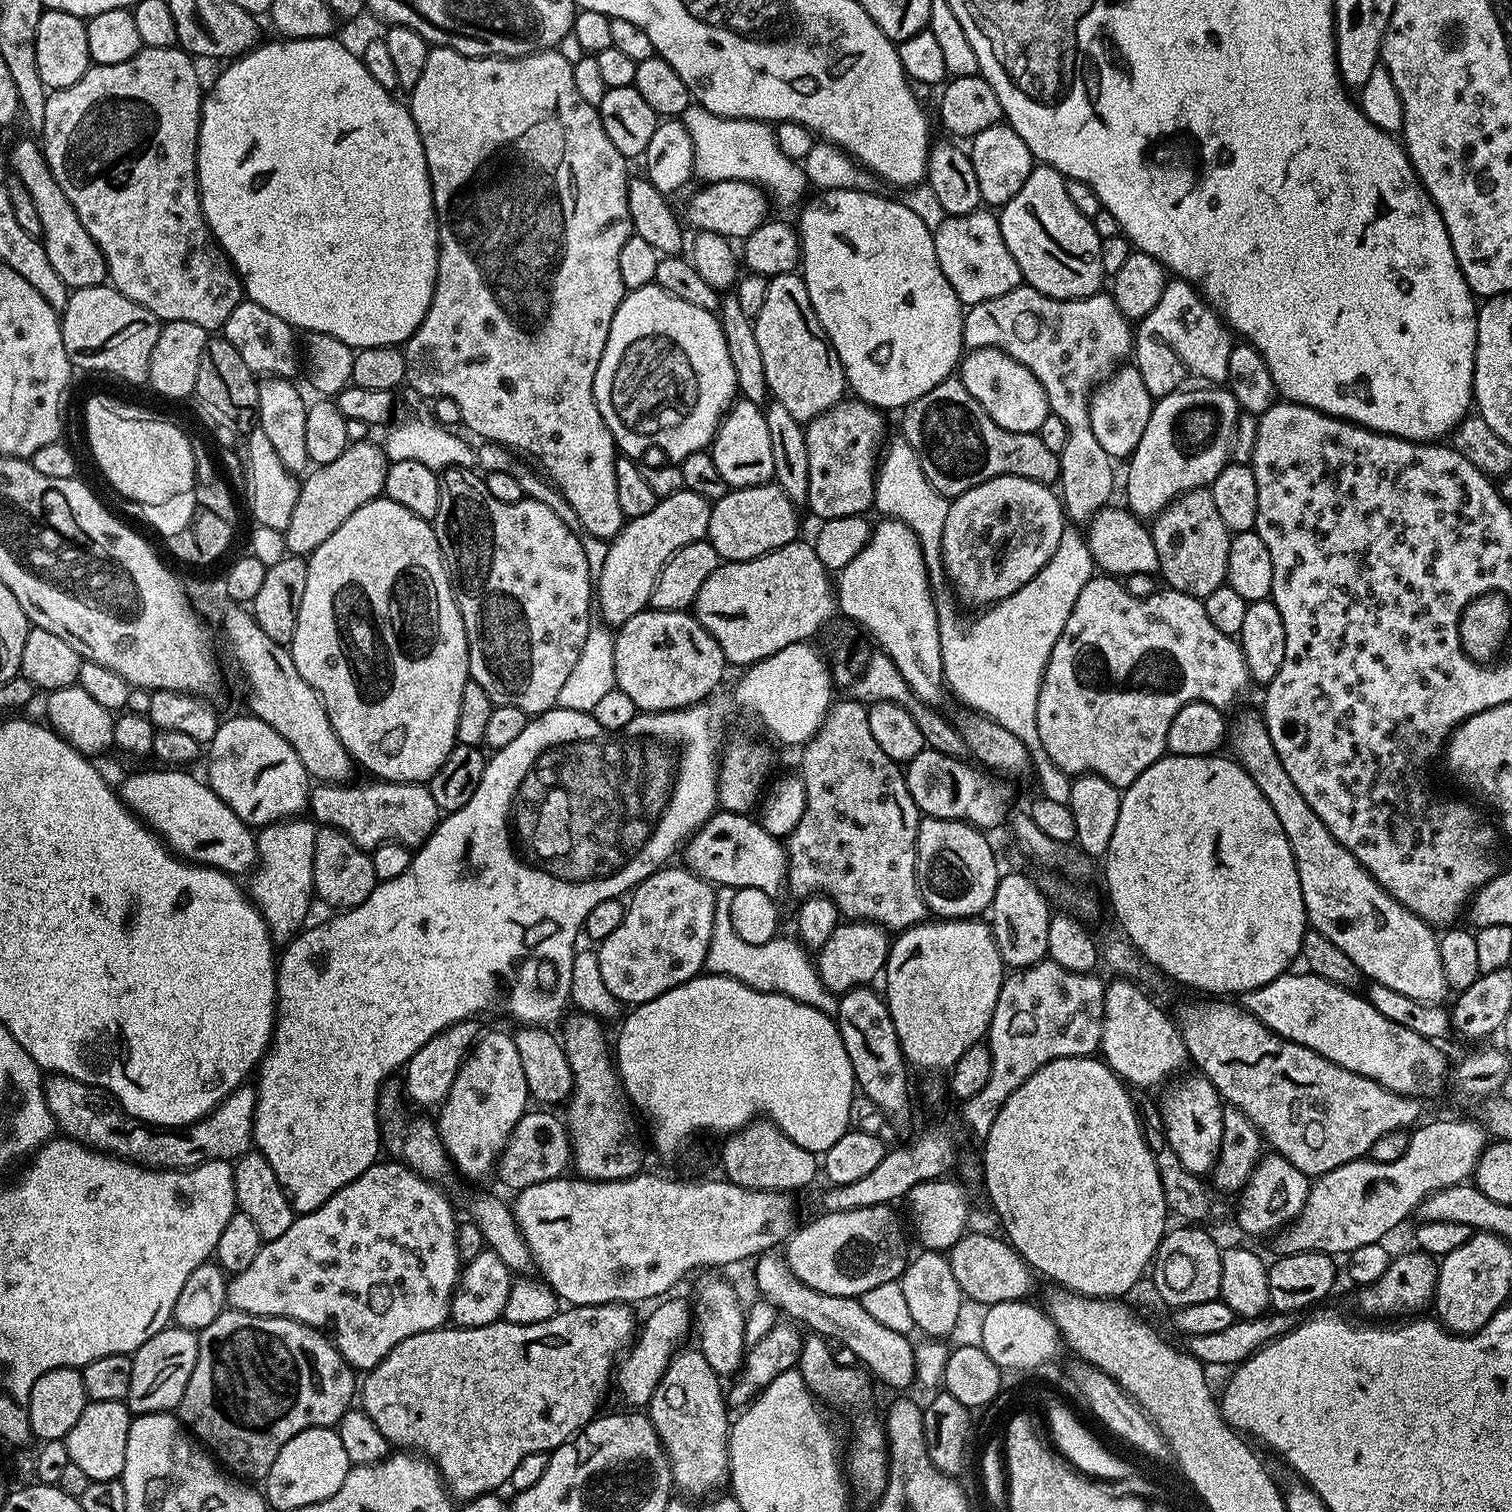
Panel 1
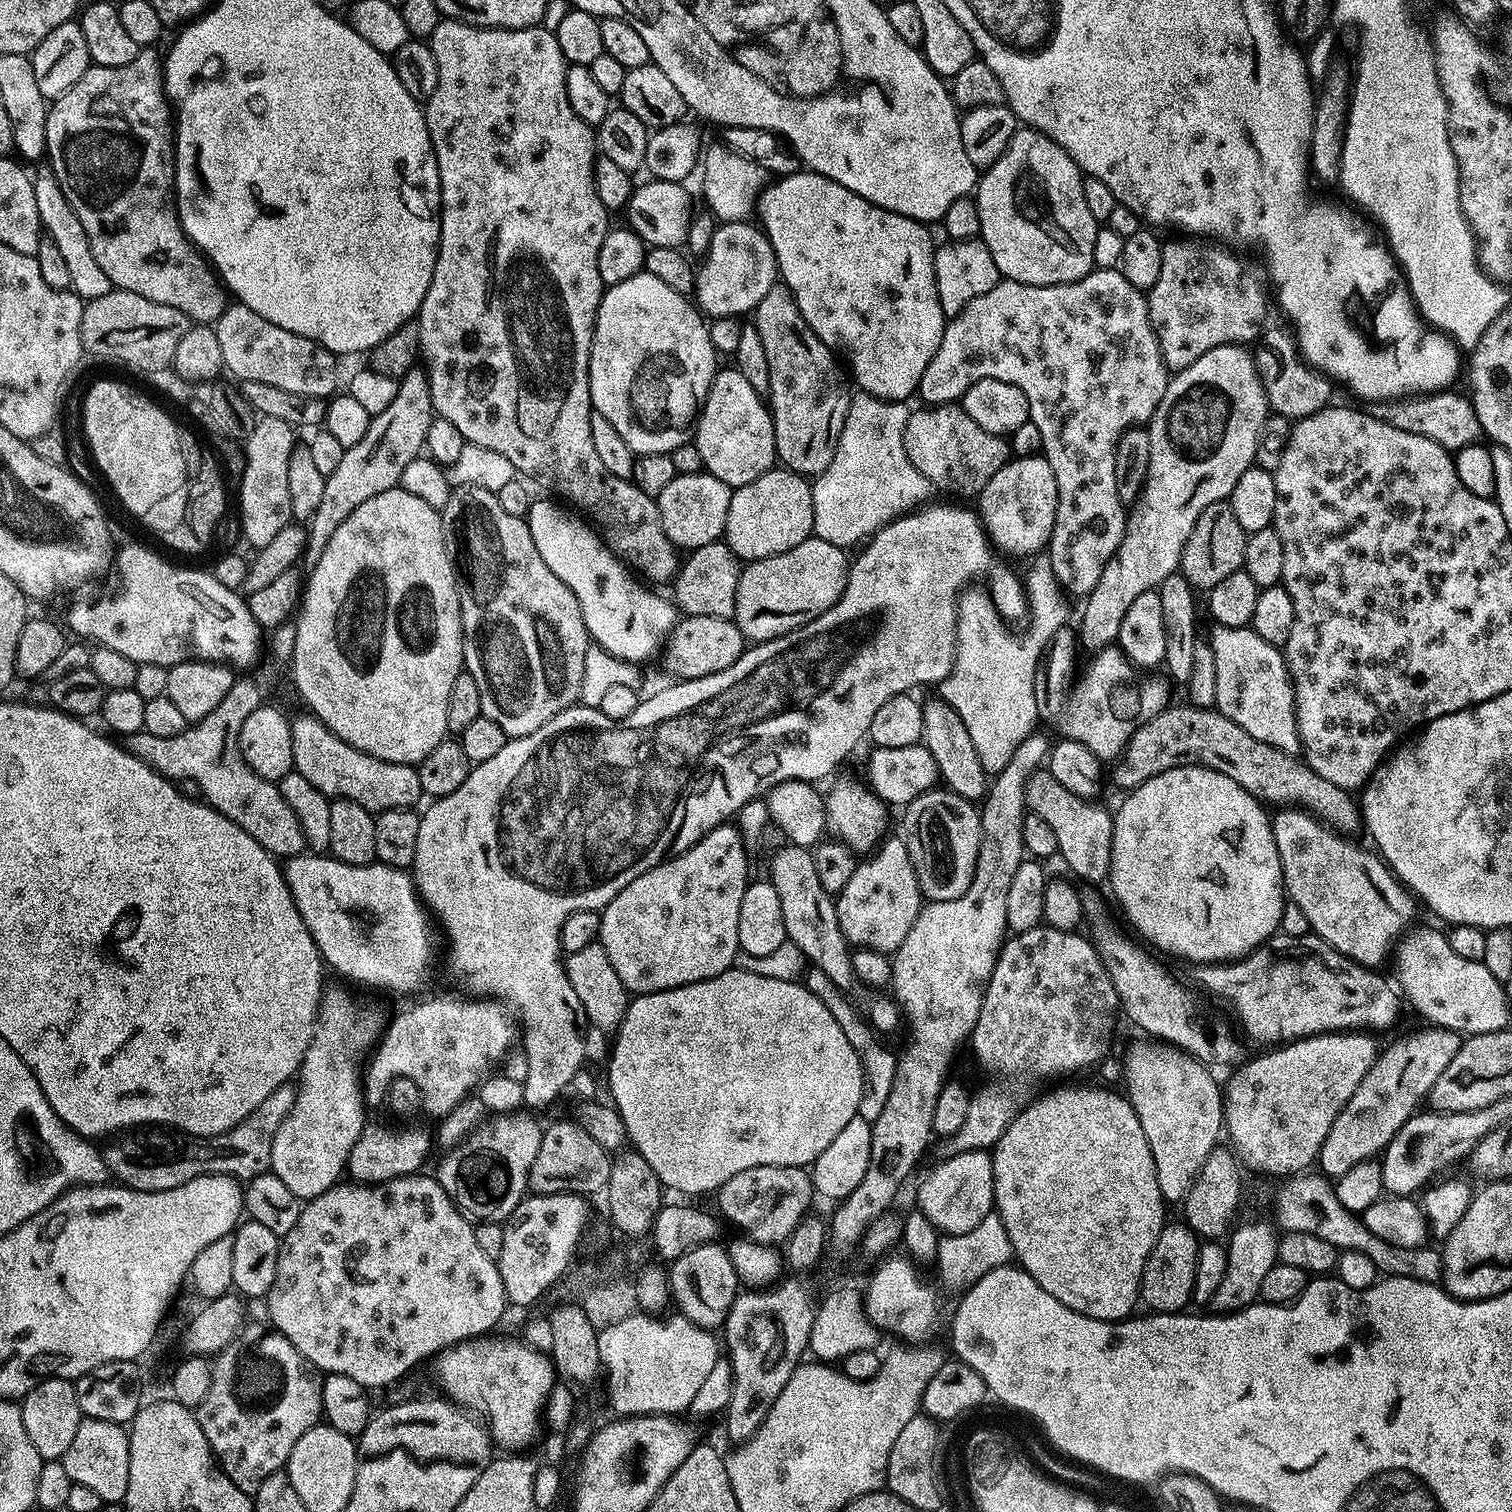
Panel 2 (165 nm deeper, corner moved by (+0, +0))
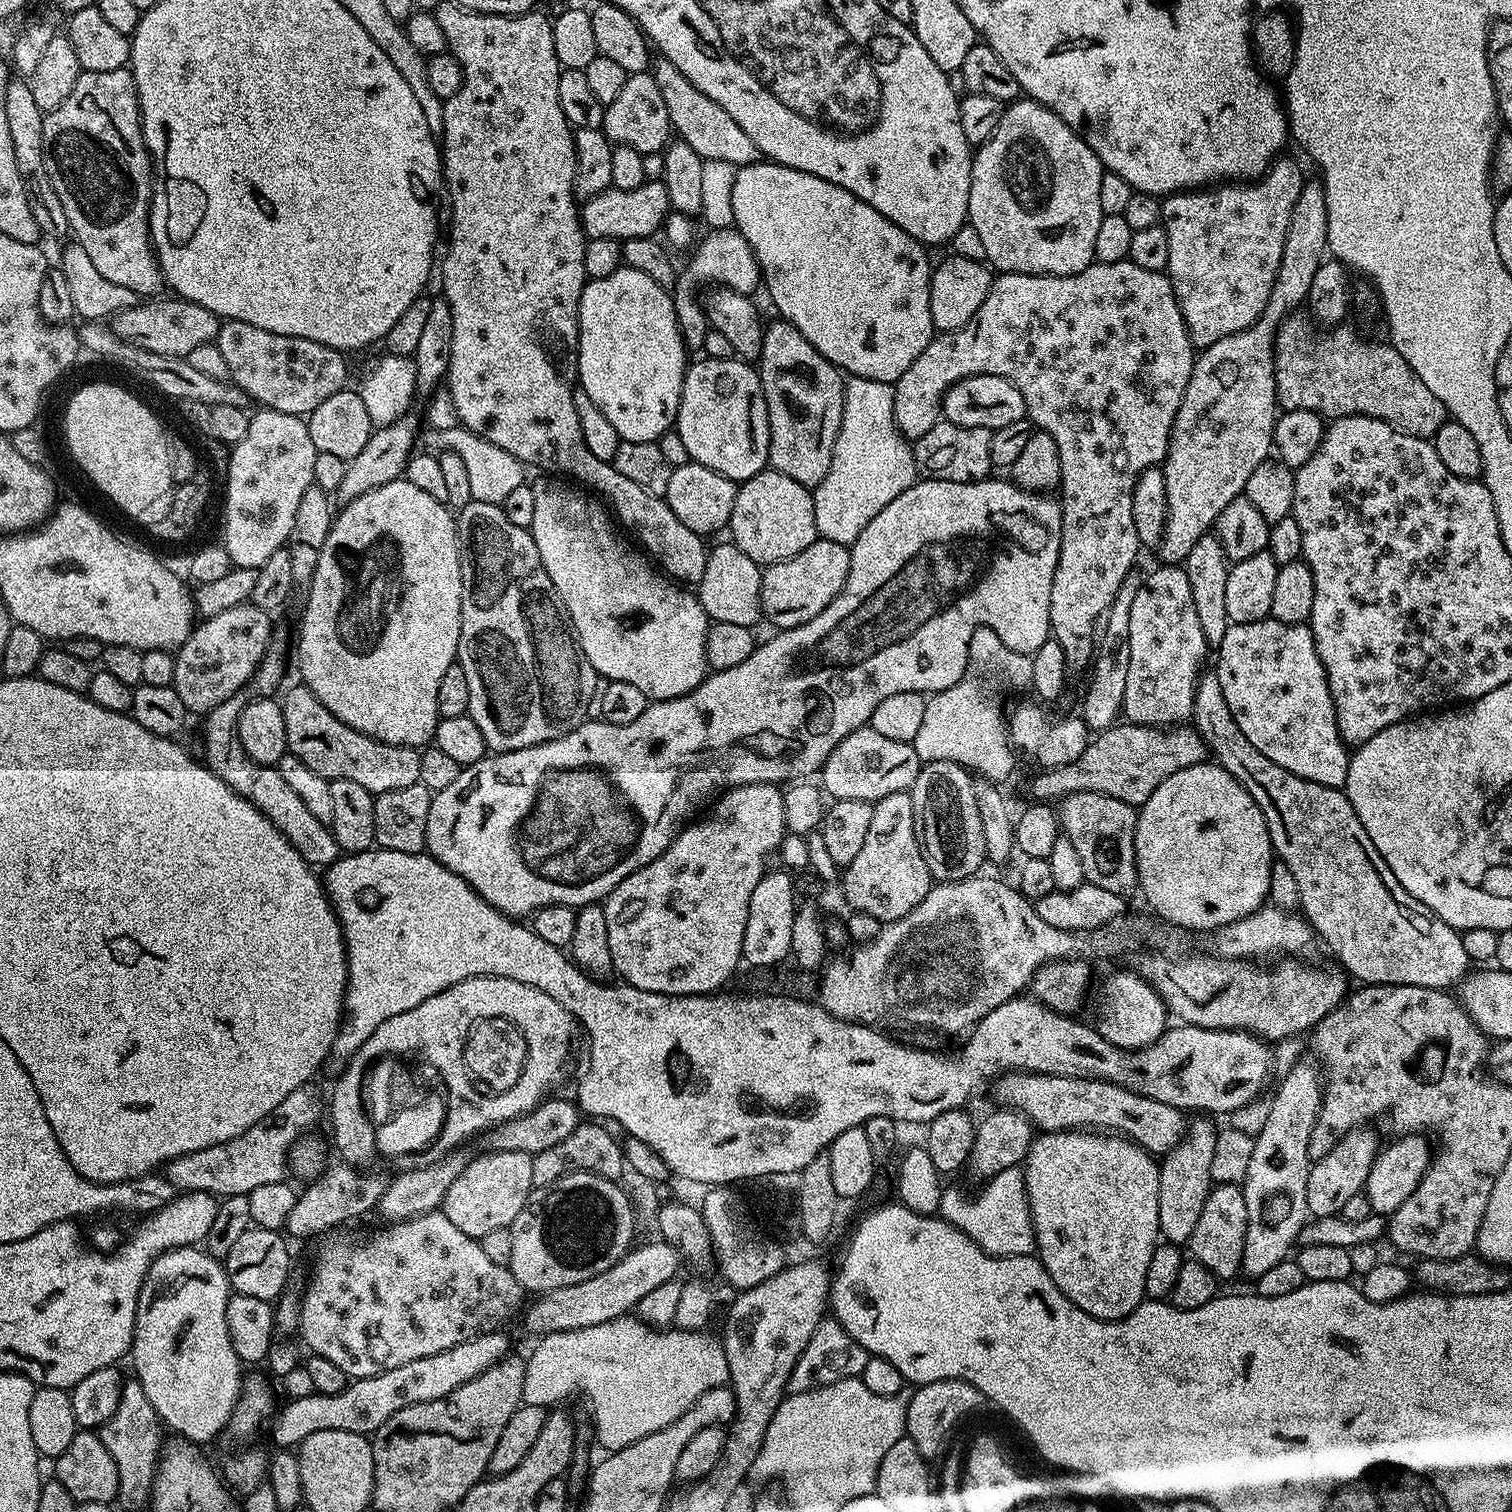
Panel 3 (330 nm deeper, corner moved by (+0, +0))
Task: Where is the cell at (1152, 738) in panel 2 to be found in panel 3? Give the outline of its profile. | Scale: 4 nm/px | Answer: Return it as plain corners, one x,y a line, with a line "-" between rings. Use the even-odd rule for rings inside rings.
1117,722
1093,735
1086,750
1082,750
1074,762
1037,771
1037,776
1032,780
1031,799
1036,802
1059,802
1070,794
1093,792
1139,806
1150,798
1150,794
1154,794
1154,790
1158,790
1158,786
1162,786
1166,778
1170,778
1170,774
1178,774
1178,770
1203,764
1205,760
1204,740
1195,727
1147,728
1141,724

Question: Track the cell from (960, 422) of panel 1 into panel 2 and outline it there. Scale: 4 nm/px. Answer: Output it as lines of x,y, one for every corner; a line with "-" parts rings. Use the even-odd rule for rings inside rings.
959,403
920,406
906,422
904,445
910,462
932,483
933,489
952,496
979,497
980,492
1006,466
1010,459
1010,444
1004,436
982,430

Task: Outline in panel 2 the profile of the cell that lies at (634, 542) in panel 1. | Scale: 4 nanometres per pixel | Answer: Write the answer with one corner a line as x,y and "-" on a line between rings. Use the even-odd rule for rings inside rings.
707,471
685,476
678,474
674,482
670,482
670,486
666,486
666,490
662,490
662,494
655,497
666,538
680,550
717,543
724,535
726,514
730,511
733,491
730,485
708,475

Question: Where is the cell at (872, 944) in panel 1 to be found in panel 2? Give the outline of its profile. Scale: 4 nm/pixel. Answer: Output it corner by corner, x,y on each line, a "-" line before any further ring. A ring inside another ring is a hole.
892,839
881,845
870,858
873,860
857,865
854,874
850,874
850,882
846,882
835,897
841,934
847,943
881,954
894,954
898,946
906,942
906,934
910,934
910,926
914,926
922,907
918,878
908,857
908,847
903,839

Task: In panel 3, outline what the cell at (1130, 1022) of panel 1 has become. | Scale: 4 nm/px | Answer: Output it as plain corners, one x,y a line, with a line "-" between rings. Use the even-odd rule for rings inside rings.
1196,1118
1193,1124
1191,1121
1184,1139
1175,1148
1163,1153
1159,1161
1158,1226
1161,1237
1167,1243
1177,1246
1187,1245
1190,1234
1194,1234
1198,1214
1202,1214
1202,1206
1214,1187
1210,1161
1214,1159
1214,1142
1218,1128
1208,1120
1211,1119

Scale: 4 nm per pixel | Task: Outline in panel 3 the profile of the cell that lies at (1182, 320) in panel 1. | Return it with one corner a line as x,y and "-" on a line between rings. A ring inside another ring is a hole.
1277,158
1263,176
1247,182
1224,182
1203,190
1185,190
1163,197
1160,219
1170,245
1166,275
1172,284
1186,330
1197,350
1208,348
1230,334
1246,330
1266,310
1278,266
1282,262
1282,246
1286,242
1286,226
1306,173
1292,160

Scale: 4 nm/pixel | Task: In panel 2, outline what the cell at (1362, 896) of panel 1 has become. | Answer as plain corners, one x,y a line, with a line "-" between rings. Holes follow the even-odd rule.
1416,928
1400,945
1397,943
1394,948
1396,950
1396,980
1399,991
1402,993
1403,999
1412,1003
1412,1008
1420,1016
1425,1016
1429,1025
1438,1028
1450,1028
1455,1032
1467,1034
1468,1036
1477,1036
1478,1034
1486,1034
1487,1032
1503,1032
1509,1027
1508,1024
1508,1000
1504,997
1505,985
1498,978
1494,978
1494,974
1490,974
1490,970
1486,970
1483,962
1470,962
1466,958
1462,958
1453,950
1448,941
1447,935
1443,931
1439,932
1436,928

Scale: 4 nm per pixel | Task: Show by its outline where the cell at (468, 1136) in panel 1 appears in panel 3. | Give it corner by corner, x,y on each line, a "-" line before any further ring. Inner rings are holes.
485,1151
485,1156
469,1159
468,1165
450,1182
442,1211
462,1234
477,1238
490,1234
490,1230
511,1228
514,1218
526,1206
534,1191
532,1183
532,1157
527,1152

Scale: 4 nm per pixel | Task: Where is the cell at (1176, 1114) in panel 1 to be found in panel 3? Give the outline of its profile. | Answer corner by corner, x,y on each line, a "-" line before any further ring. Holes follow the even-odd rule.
1216,1184
1209,1192
1186,1245
1191,1259
1202,1262
1206,1270
1216,1276
1217,1281
1232,1280
1241,1275
1240,1263
1246,1240
1246,1198
1238,1184

